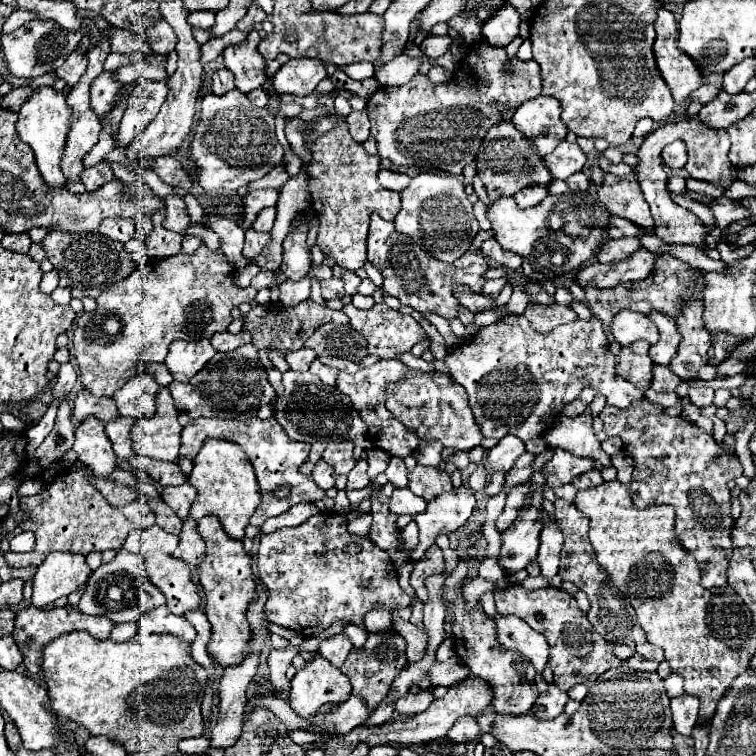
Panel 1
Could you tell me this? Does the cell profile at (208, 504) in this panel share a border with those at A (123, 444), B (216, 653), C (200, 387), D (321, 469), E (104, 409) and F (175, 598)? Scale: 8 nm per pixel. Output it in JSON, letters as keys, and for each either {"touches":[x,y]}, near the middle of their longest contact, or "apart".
{"A":"apart","B":{"touches":[221,526]},"C":"apart","D":"apart","E":"apart","F":"apart"}

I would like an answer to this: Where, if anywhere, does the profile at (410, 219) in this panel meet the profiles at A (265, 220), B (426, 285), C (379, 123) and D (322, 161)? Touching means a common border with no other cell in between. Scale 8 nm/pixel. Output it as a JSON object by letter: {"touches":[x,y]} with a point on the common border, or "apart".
{"A":"apart","B":{"touches":[424,248]},"C":{"touches":[442,173]},"D":{"touches":[401,206]}}

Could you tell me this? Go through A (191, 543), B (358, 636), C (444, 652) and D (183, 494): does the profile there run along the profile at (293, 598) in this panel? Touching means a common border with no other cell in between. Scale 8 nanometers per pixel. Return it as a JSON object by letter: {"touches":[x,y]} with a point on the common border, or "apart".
{"A":"apart","B":{"touches":[358,625]},"C":"apart","D":"apart"}

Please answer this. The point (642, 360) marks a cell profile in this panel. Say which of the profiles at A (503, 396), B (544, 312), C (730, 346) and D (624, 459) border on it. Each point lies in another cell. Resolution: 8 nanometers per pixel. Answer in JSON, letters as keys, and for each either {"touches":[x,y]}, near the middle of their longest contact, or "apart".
{"A":{"touches":[625,378]},"B":"apart","C":"apart","D":"apart"}

